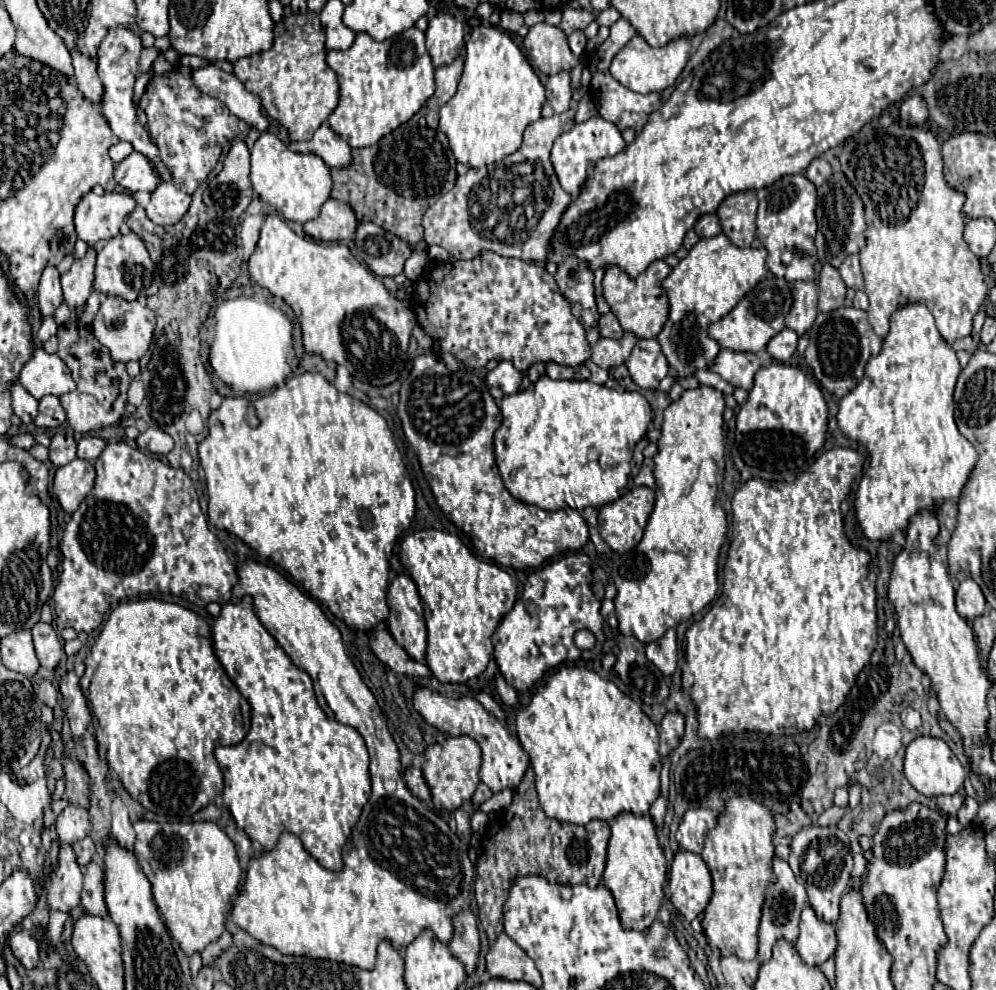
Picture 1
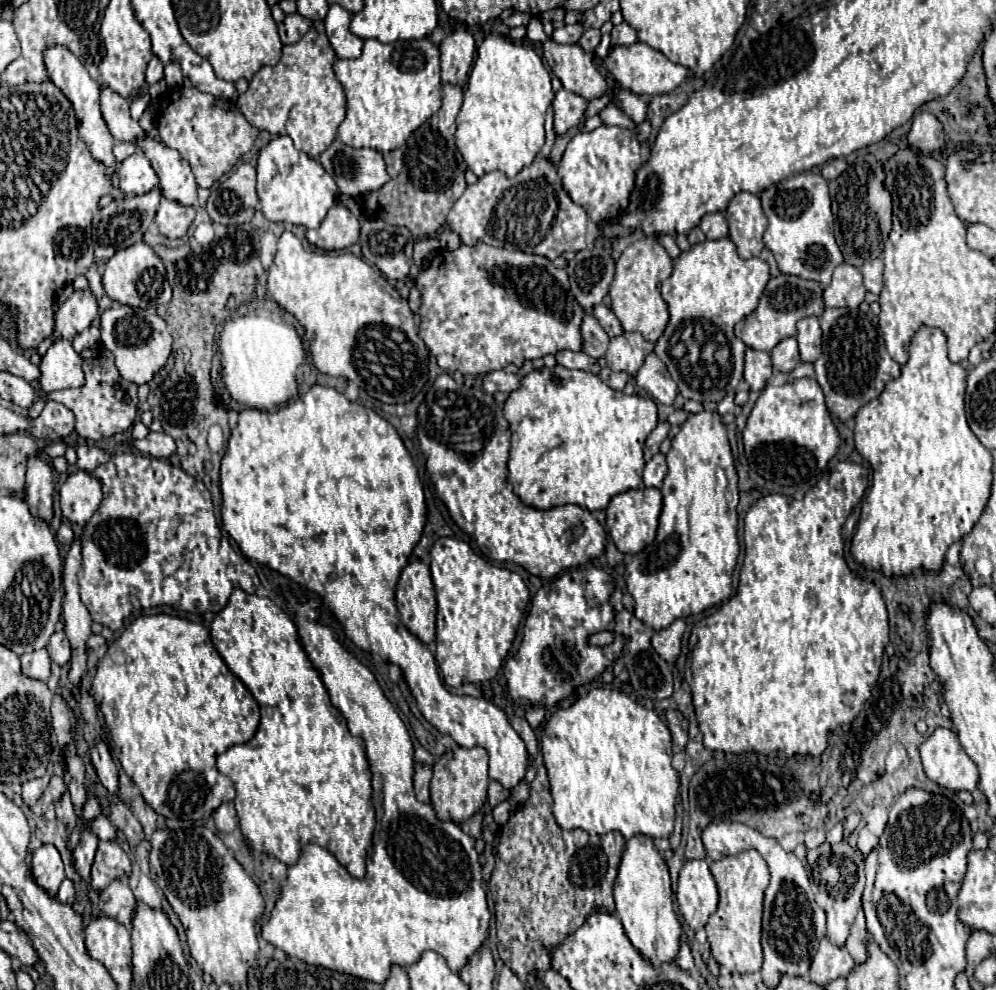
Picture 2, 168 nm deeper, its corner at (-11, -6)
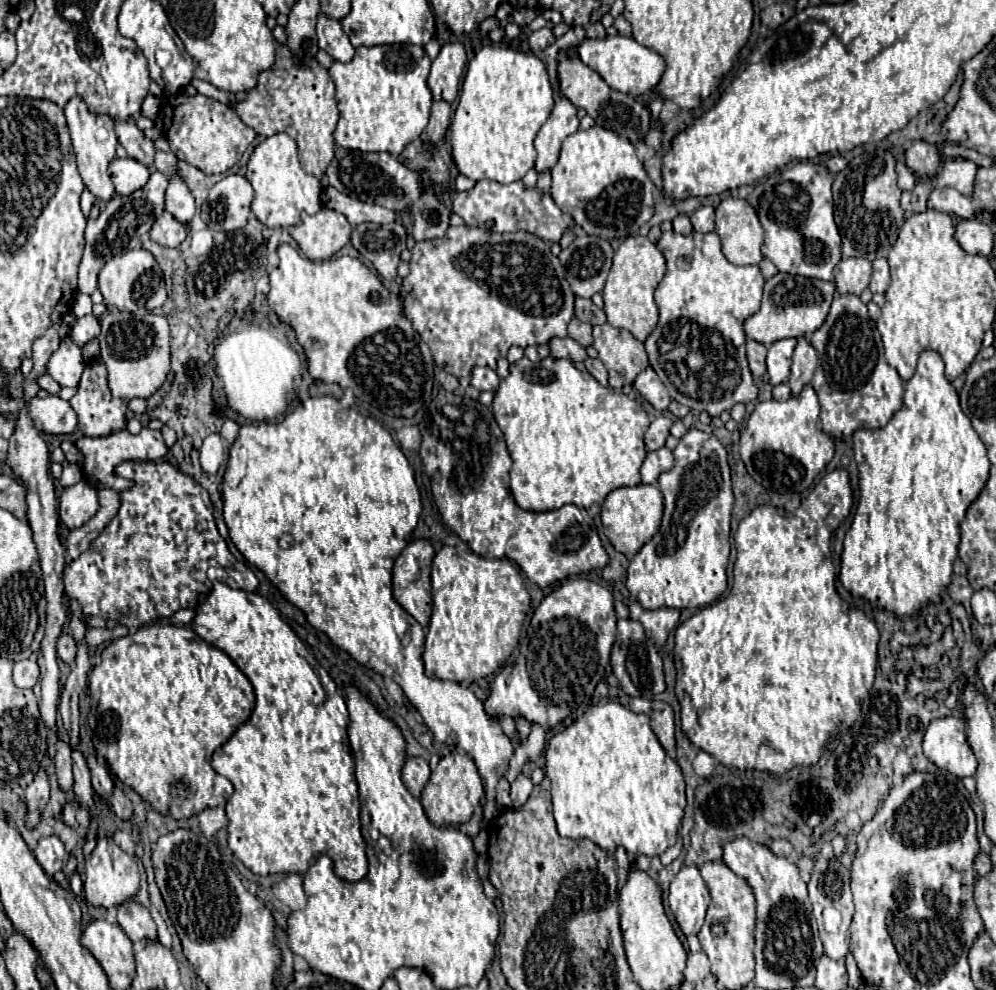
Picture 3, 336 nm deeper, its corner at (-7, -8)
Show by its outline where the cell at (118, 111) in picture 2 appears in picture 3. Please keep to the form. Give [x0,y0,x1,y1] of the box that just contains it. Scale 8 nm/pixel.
[116,121,156,167]

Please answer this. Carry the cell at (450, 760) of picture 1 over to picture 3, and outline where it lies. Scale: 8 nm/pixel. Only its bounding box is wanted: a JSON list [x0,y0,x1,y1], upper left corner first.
[420,751,484,827]

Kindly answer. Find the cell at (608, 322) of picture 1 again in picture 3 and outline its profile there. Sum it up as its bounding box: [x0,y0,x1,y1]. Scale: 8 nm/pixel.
[574,297,606,325]

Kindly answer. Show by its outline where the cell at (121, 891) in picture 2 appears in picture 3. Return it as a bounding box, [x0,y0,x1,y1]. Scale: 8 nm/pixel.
[118,901,158,943]

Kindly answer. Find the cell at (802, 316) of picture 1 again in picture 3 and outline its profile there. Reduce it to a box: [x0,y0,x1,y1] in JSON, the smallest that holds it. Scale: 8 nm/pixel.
[788,339,818,395]

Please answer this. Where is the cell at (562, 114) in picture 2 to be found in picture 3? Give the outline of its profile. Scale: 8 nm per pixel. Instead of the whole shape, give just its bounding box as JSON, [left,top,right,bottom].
[534,97,578,173]

